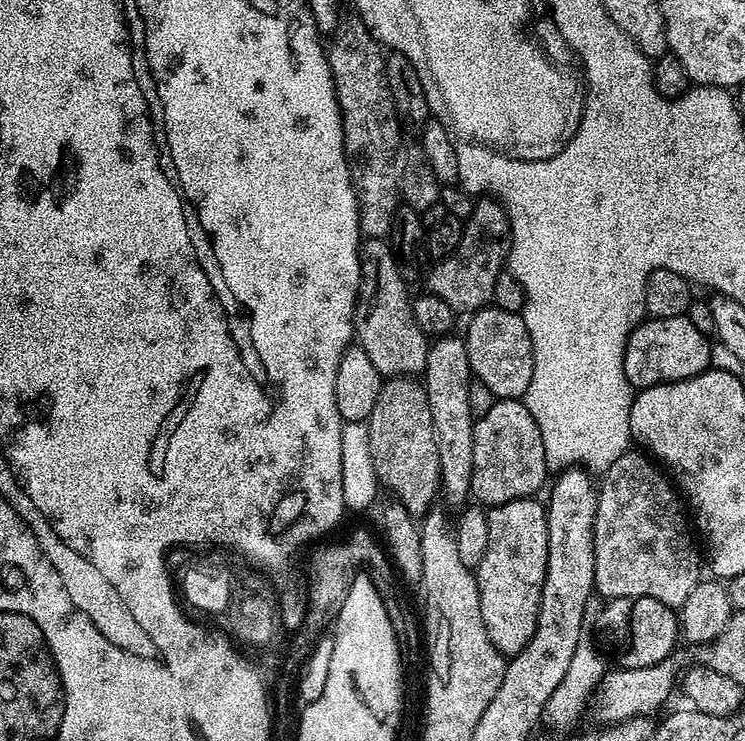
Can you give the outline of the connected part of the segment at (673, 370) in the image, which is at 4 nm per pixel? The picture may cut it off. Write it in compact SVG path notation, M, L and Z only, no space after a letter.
M687 315L654 320L645 319L630 334L624 369L626 378L633 389L653 388L656 384L672 384L676 380L689 380L698 374L709 371L712 344L704 337L704 332L688 320Z

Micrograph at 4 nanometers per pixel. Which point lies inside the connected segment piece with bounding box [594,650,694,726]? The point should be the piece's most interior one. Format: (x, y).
(627, 693)

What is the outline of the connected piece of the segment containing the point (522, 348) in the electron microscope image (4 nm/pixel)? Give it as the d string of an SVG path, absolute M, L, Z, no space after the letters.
M489 306L471 313L469 320L472 321L468 324L468 333L463 333L462 339L473 377L490 386L497 400L523 398L530 386L530 378L534 378L534 350L523 315Z

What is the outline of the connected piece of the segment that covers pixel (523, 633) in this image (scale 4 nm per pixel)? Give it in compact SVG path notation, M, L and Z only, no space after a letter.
M536 498L515 500L487 509L490 542L486 546L482 562L474 569L482 606L482 622L486 622L486 634L490 634L490 642L494 642L496 649L508 658L522 651L526 642L534 638L534 630L538 626L538 612L548 561L548 513L545 505L541 501L539 504L538 501Z

